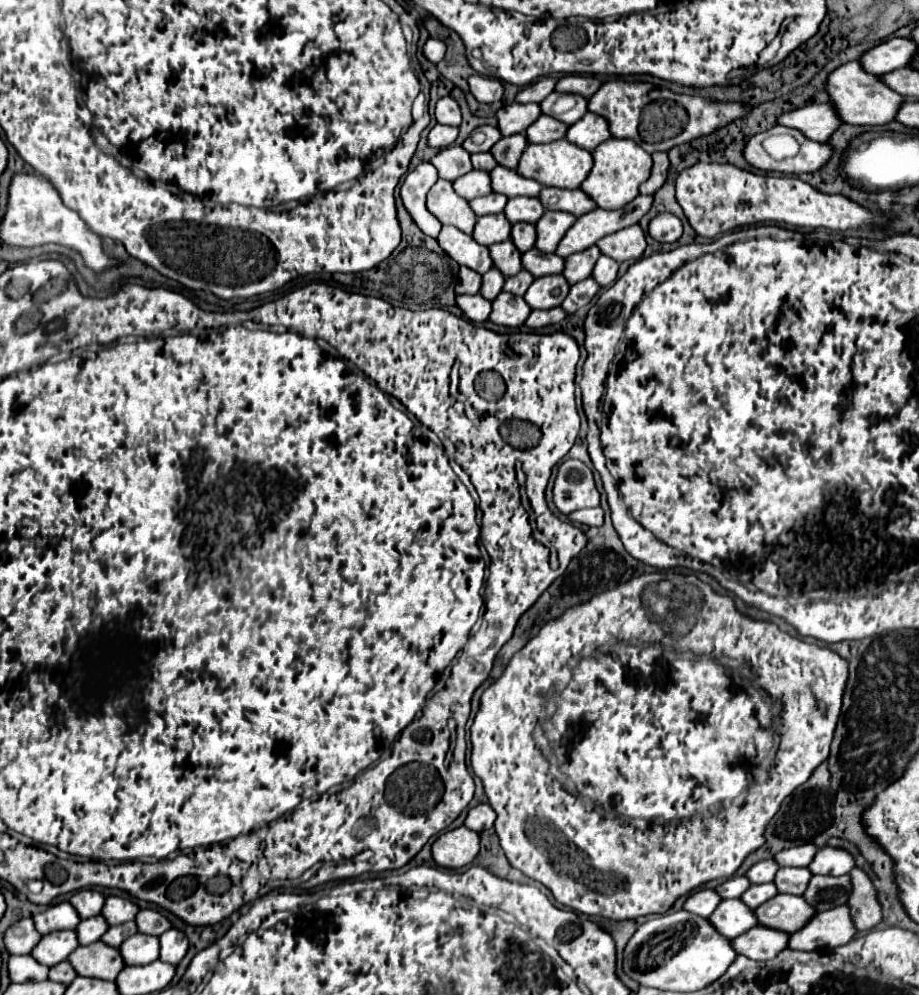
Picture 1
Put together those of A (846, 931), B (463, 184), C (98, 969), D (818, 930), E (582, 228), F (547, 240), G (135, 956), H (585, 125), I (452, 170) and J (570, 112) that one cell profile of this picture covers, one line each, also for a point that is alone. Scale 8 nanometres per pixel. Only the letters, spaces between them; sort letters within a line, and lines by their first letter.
A D
B
C
E
F
G
H
I
J

